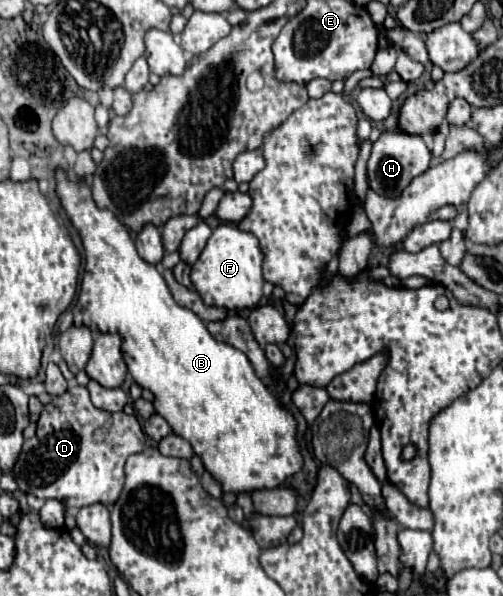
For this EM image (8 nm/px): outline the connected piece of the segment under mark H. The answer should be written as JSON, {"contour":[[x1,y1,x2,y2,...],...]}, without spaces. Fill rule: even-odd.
{"contour":[[401,128,381,132,379,140,373,144,371,158,369,158,369,186,373,192,395,198,403,192,403,188,419,174,429,168,431,152,417,134,405,134]]}

